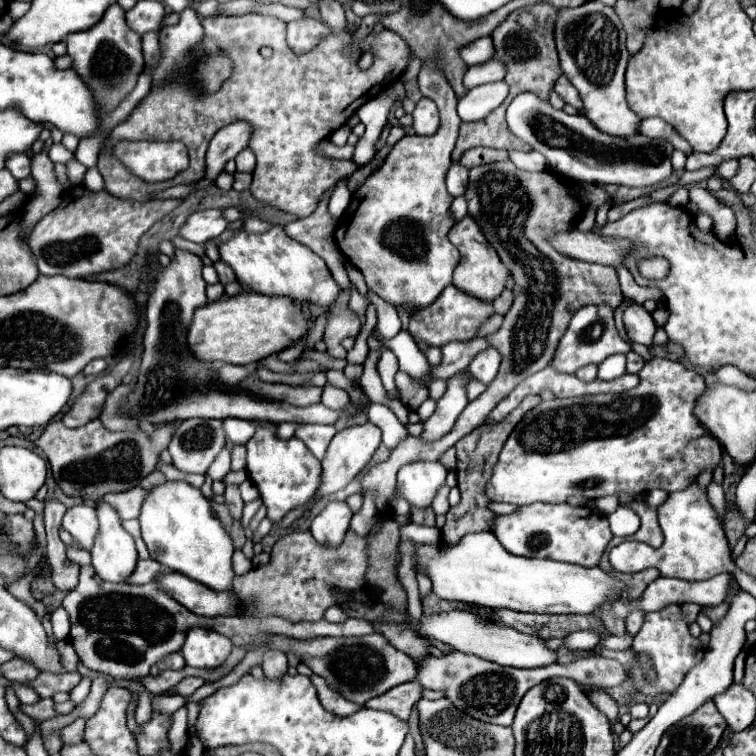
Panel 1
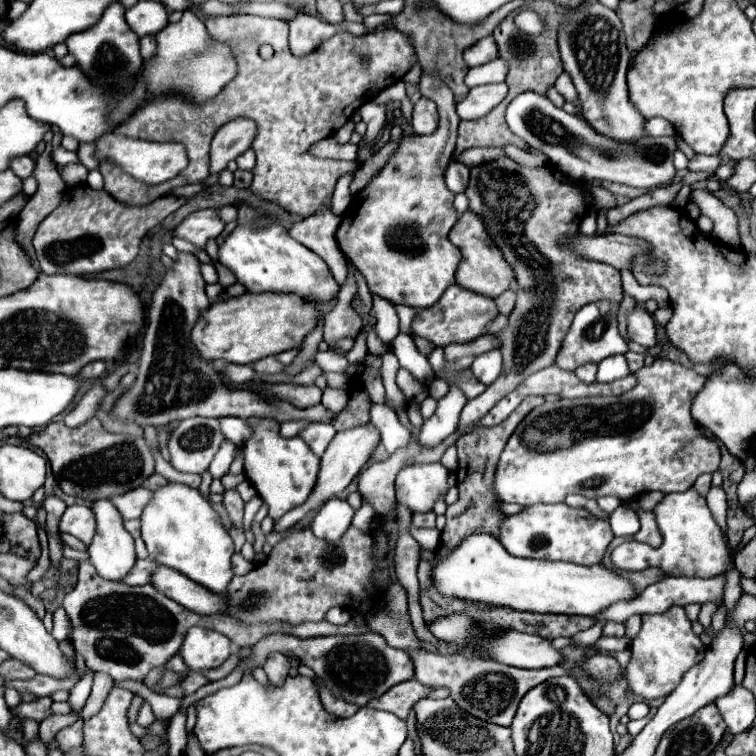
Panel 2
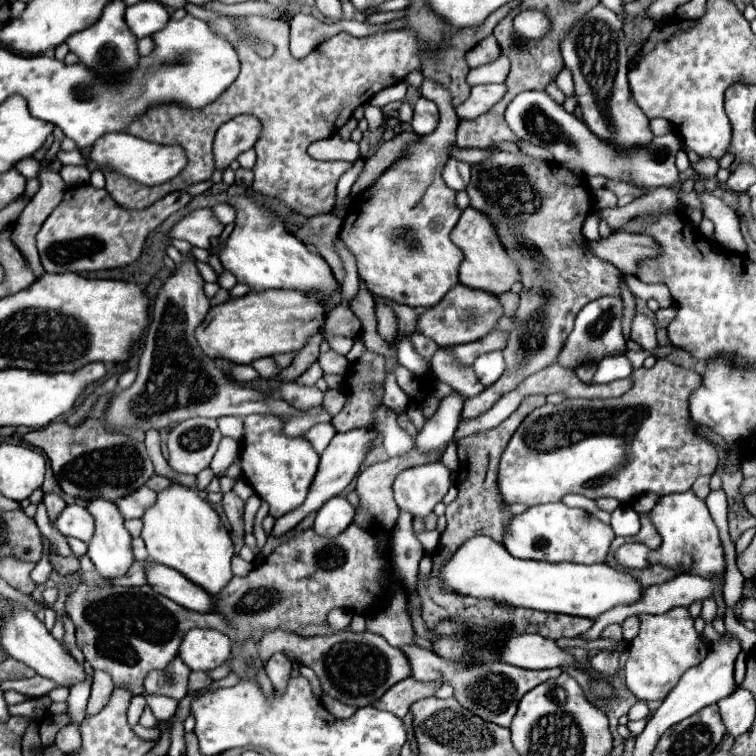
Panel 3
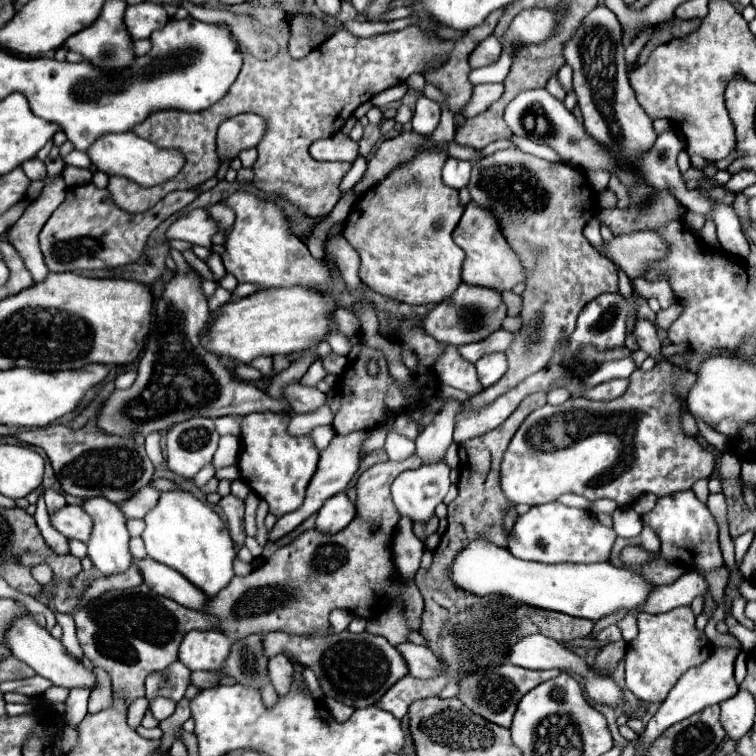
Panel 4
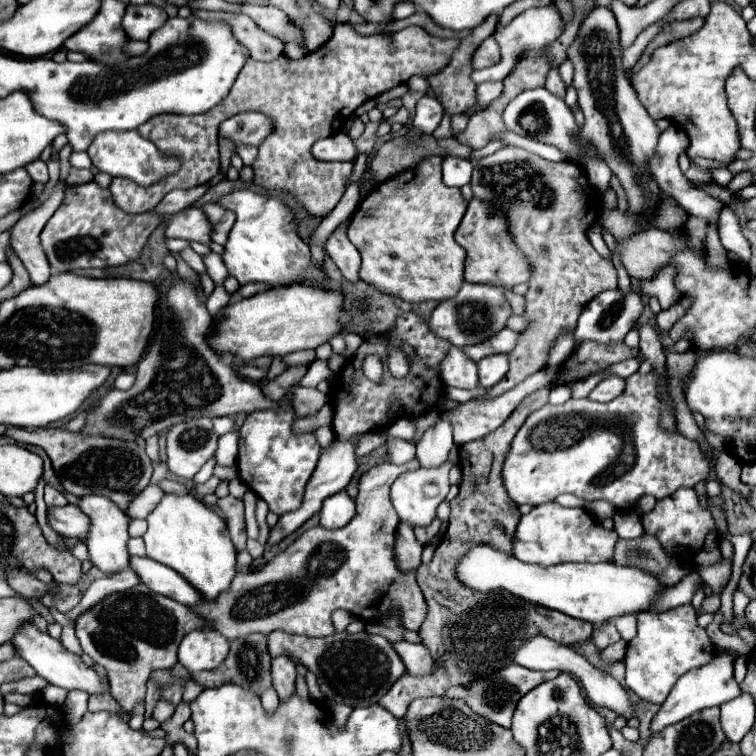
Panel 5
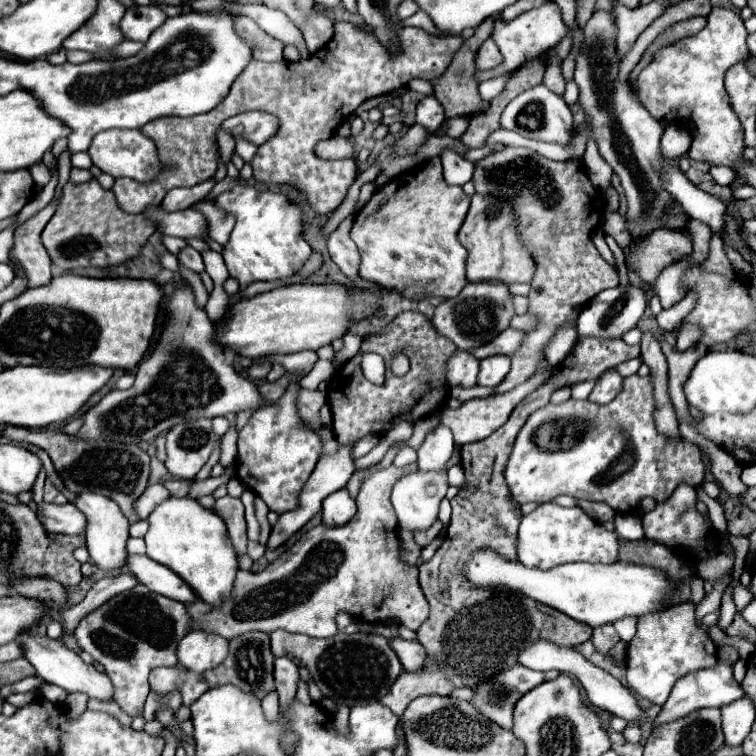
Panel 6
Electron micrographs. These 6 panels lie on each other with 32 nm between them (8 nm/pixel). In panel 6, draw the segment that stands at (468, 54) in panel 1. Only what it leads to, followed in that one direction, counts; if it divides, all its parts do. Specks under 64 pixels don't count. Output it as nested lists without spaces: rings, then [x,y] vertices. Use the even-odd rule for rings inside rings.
[[[488,38],[476,54],[476,68],[488,70],[488,68],[494,68],[496,64],[500,64],[500,50],[498,50],[496,42],[492,38]]]

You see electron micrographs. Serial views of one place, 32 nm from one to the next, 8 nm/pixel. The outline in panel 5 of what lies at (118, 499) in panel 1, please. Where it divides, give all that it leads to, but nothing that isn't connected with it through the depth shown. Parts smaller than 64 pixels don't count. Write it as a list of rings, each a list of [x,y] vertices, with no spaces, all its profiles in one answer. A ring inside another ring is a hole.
[[[146,486],[126,508],[130,518],[146,518],[148,512],[152,512],[152,508],[156,508],[156,504],[160,502],[160,496],[164,496],[164,492],[158,486]]]

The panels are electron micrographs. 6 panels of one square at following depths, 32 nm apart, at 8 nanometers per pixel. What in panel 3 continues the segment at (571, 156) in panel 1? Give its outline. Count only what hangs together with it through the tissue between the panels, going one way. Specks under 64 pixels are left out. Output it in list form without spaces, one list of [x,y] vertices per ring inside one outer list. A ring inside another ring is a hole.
[[[522,92],[506,108],[506,122],[510,130],[520,138],[536,146],[544,146],[552,152],[554,162],[580,178],[604,176],[606,180],[620,180],[638,188],[660,188],[678,186],[678,170],[674,166],[674,156],[680,150],[680,136],[676,132],[658,136],[644,146],[636,148],[616,148],[608,140],[600,140],[588,130],[584,120],[568,114],[560,104],[552,102],[546,92]]]

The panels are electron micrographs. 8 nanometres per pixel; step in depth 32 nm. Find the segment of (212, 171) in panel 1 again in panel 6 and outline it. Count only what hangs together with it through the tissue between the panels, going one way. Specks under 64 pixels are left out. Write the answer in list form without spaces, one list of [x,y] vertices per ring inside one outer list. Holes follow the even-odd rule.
[[[242,112],[242,114],[232,116],[222,122],[222,128],[228,130],[230,134],[236,126],[244,126],[244,132],[242,132],[244,140],[260,146],[276,132],[278,120],[276,120],[276,116],[264,114],[264,112]]]

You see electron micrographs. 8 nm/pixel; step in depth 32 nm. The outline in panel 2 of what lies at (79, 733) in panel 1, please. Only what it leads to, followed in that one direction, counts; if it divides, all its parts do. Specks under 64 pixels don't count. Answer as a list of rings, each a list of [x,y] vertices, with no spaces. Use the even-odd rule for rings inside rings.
[[[78,718],[72,726],[66,726],[62,728],[58,734],[56,734],[56,740],[60,744],[60,750],[68,750],[68,748],[76,748],[82,744],[82,724],[84,720]]]

